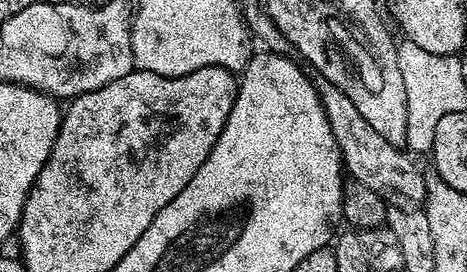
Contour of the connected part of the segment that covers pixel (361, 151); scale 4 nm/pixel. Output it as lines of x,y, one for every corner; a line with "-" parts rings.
323,77
317,78
315,85
316,92
320,94
322,109
326,113
326,121
330,121
330,129
334,133
334,139
338,141
345,172
353,180
378,191
384,197
390,196
389,194
393,191
394,194
401,195
404,198
401,200
404,201
423,200
425,172
421,169
419,171
412,164
413,156
405,153
401,148
390,145
390,141
382,137
382,133
374,133
374,125
368,124
366,117
358,113
354,101
350,101
350,97
346,97
346,93
338,89
330,80

